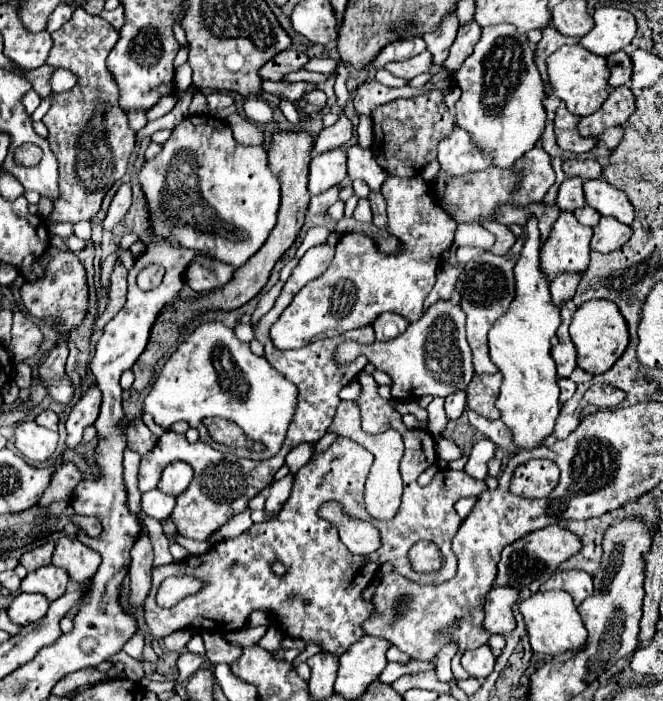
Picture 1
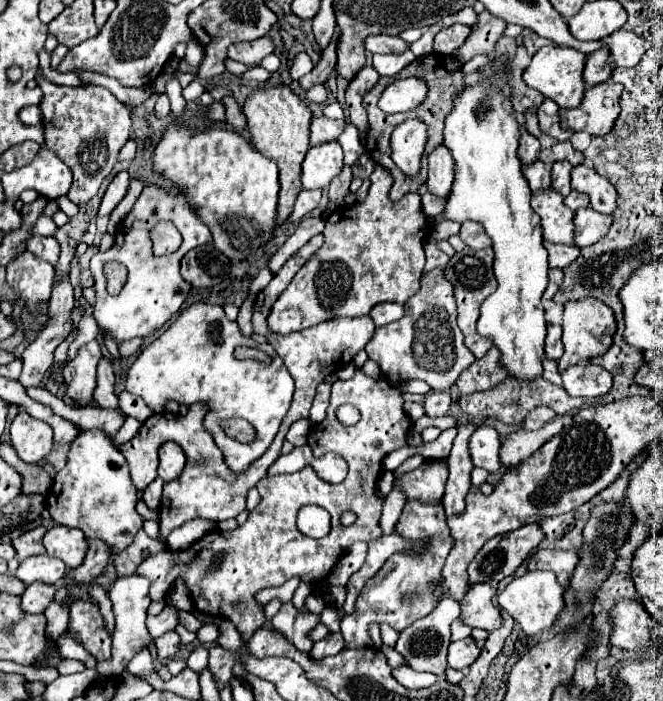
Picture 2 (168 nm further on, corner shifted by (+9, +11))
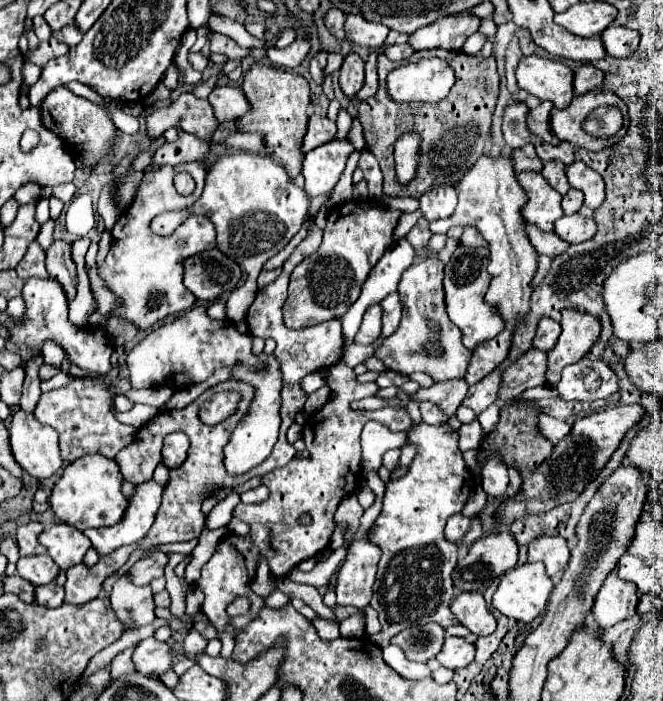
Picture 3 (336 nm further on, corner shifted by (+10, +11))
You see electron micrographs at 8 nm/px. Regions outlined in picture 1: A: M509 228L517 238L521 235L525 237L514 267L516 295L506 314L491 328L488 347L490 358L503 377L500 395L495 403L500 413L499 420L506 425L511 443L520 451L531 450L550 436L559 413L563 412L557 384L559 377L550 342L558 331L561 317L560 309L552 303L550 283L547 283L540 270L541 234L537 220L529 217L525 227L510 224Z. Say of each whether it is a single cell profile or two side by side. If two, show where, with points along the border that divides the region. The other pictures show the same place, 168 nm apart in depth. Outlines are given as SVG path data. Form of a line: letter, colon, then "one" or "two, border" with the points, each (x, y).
A: one

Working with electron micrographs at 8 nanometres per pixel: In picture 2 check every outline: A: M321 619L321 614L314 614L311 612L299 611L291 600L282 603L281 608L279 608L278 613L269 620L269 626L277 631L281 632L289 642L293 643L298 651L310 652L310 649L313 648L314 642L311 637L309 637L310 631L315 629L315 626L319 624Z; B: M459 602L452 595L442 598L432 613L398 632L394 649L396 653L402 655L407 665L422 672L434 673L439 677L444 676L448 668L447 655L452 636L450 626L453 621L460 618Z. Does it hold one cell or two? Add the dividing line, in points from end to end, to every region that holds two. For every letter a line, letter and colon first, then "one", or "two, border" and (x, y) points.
A: one
B: one

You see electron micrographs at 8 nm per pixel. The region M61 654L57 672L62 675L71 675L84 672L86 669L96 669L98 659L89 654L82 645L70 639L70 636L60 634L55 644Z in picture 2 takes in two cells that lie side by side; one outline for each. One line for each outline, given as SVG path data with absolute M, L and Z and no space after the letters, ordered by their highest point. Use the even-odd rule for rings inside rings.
M60 634L55 644L61 654L62 659L74 659L85 664L86 669L96 669L98 659L89 654L82 645L70 639L70 636Z
M62 659L56 668L57 672L62 676L81 673L86 670L84 663L74 659Z

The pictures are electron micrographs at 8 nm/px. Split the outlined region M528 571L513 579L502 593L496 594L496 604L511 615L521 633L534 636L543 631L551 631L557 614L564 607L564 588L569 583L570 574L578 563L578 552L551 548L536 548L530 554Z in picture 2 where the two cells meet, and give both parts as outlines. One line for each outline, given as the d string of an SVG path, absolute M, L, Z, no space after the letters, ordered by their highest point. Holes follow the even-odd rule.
M536 548L529 557L529 570L552 572L564 588L569 583L574 566L578 563L578 552L570 550Z
M528 570L521 577L513 579L502 593L496 594L496 604L511 615L521 633L534 636L543 631L551 631L557 614L564 607L564 587L552 572L547 570Z

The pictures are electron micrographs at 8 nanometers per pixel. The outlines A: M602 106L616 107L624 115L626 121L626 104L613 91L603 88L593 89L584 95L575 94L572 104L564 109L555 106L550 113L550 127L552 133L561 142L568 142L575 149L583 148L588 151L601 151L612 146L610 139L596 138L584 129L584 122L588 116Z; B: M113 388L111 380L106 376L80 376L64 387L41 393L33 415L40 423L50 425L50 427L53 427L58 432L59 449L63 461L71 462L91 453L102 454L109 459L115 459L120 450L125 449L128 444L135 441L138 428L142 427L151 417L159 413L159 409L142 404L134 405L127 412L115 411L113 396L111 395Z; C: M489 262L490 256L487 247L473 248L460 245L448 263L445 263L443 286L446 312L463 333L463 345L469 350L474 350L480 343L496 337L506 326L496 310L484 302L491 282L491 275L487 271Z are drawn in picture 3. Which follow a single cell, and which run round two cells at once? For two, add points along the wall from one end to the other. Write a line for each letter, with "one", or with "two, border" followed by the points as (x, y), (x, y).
A: one
B: two, border (115, 411), (114, 417), (118, 421), (132, 424), (137, 428)
C: one

